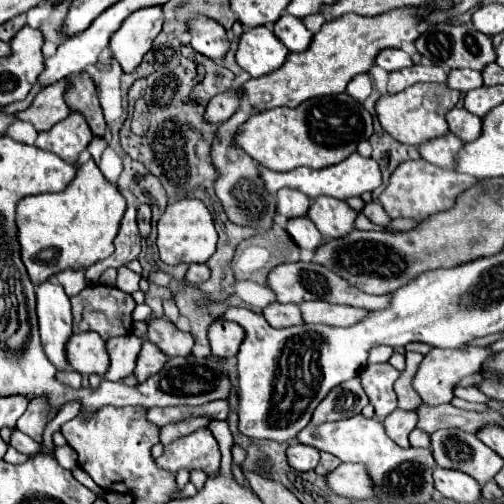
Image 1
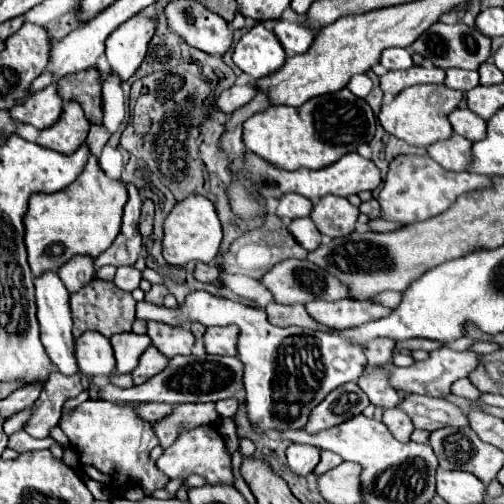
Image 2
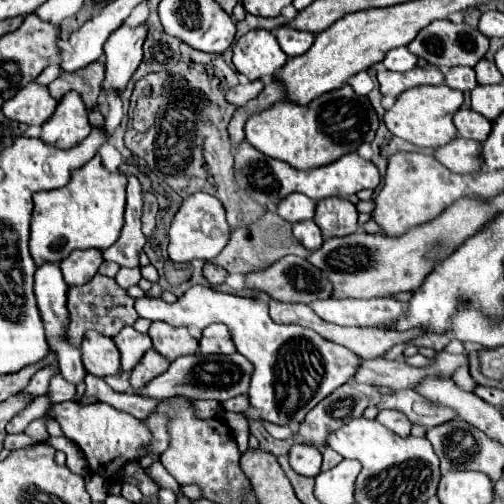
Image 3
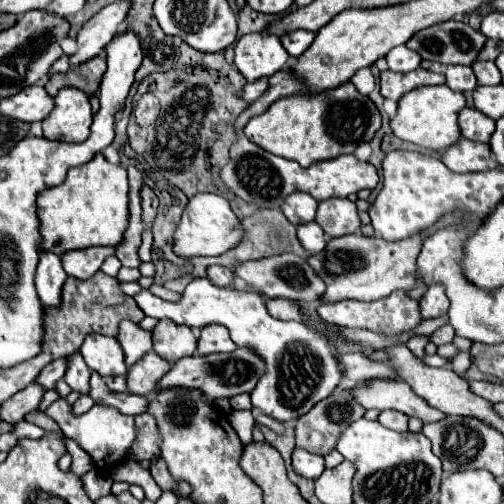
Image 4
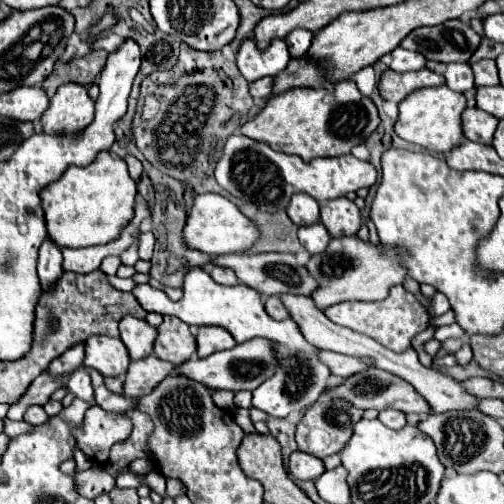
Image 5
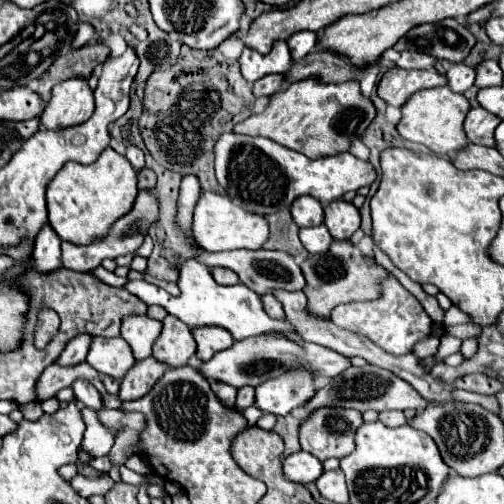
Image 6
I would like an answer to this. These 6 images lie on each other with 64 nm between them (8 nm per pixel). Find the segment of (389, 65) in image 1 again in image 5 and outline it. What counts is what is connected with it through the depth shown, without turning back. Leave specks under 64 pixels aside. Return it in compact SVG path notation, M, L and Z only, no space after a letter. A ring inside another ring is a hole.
M396 48L396 50L392 50L392 64L390 64L390 68L396 70L396 72L422 70L422 68L426 68L426 62L428 62L428 60L426 60L420 52Z

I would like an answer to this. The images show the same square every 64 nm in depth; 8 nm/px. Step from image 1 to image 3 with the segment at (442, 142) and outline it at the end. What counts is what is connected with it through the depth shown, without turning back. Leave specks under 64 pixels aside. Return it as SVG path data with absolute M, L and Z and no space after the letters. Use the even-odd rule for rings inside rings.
M458 136L452 142L448 142L446 146L436 150L436 160L458 174L482 170L484 168L482 144L476 140L466 140Z

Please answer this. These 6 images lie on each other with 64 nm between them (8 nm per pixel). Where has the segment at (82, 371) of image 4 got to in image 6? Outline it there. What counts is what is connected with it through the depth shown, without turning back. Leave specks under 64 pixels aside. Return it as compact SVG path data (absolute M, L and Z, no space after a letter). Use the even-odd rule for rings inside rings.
M76 380L76 384L72 384L72 388L74 388L76 398L78 398L84 406L88 406L88 408L92 408L92 410L102 410L102 408L104 408L102 394L100 394L90 382L86 382L86 380Z

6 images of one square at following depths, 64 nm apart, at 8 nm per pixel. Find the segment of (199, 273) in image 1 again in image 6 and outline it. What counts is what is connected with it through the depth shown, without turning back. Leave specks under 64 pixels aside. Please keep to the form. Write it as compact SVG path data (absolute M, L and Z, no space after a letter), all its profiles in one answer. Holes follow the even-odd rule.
M212 268L212 276L220 282L220 284L238 284L238 274L228 270L228 268Z

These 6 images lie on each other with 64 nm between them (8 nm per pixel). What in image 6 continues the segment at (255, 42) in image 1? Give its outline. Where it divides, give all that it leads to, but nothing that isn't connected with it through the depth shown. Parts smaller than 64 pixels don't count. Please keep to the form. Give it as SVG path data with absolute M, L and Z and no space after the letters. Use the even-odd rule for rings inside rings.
M278 40L268 54L260 54L252 48L244 48L240 56L242 76L254 84L256 80L268 76L268 74L284 74L288 68L292 68L292 58L288 44L284 40Z

